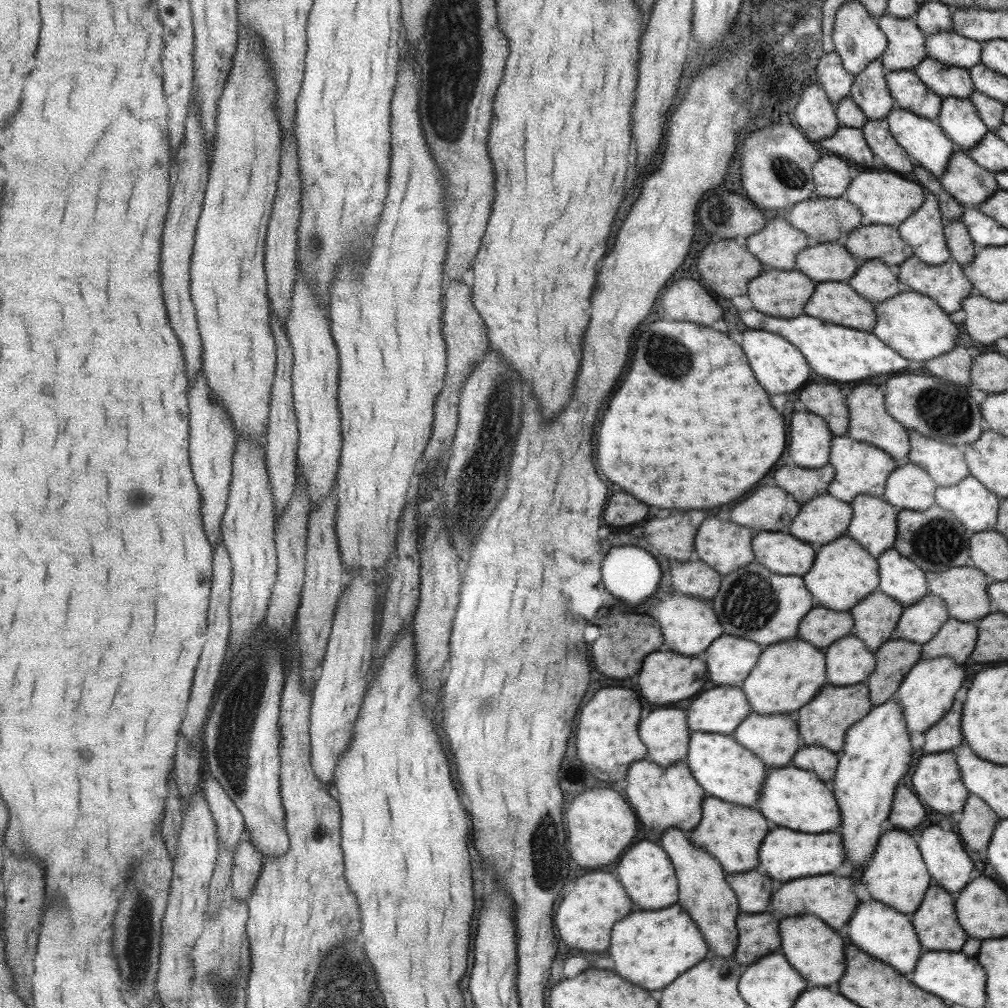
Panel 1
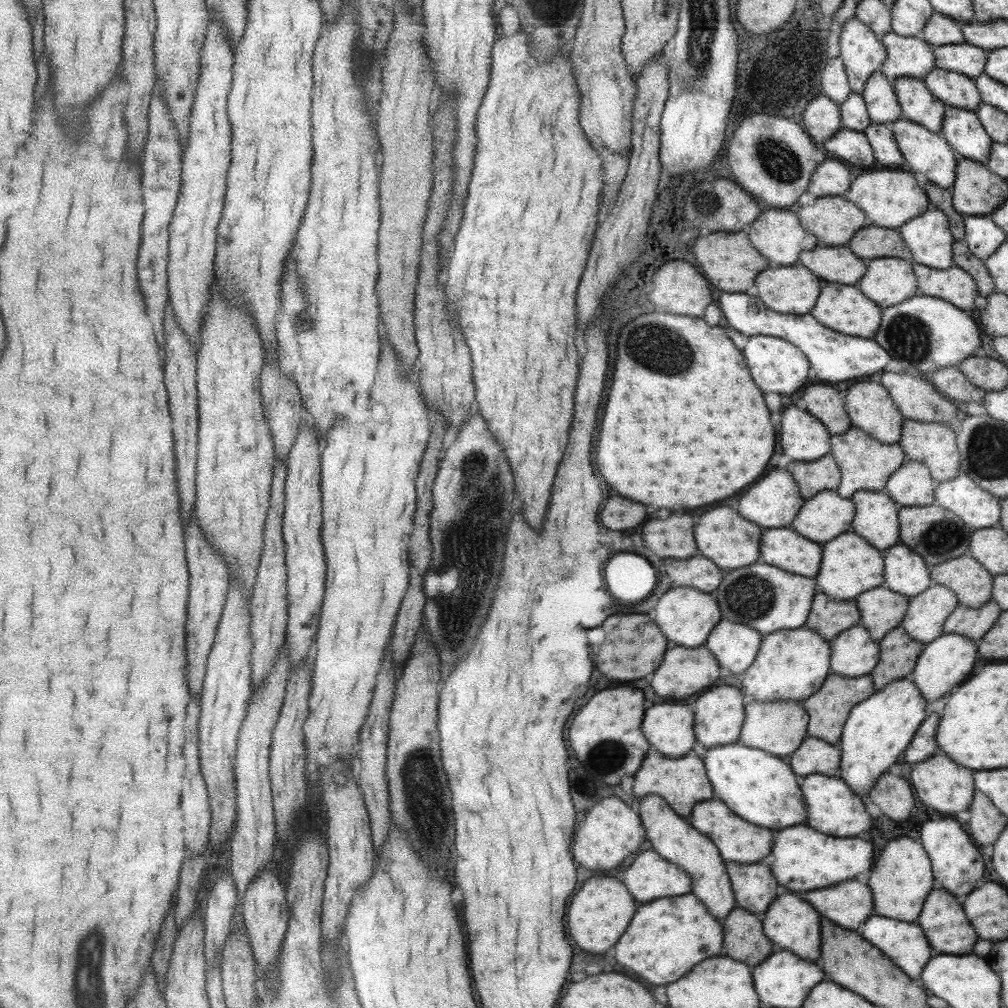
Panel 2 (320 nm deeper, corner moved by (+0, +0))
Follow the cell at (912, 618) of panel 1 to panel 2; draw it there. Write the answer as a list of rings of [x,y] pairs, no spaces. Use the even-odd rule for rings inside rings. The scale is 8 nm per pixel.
[[[931,584],[908,599],[908,609],[898,624],[913,640],[926,645],[942,633],[945,619],[956,609],[956,594],[946,586]]]

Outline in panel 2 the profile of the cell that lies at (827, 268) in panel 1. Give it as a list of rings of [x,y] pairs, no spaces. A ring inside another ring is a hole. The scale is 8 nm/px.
[[[817,245],[811,250],[801,251],[798,257],[799,265],[811,270],[822,283],[840,282],[847,285],[855,285],[866,270],[866,260],[855,257],[846,245],[835,246],[835,248]]]

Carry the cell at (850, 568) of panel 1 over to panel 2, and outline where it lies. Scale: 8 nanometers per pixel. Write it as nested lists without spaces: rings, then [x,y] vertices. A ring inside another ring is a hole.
[[[853,530],[838,534],[821,544],[821,568],[814,576],[819,590],[836,601],[851,601],[864,590],[869,590],[884,582],[884,556],[873,548],[863,537]]]

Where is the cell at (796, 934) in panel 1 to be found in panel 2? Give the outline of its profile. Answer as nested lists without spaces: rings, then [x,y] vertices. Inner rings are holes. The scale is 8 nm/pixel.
[[[781,894],[776,896],[763,913],[762,931],[763,934],[781,949],[788,950],[803,960],[819,962],[820,958],[820,914],[809,902],[793,896],[793,894]]]

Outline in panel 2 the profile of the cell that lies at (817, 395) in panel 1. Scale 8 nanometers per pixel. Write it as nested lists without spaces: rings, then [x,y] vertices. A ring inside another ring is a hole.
[[[810,385],[803,388],[797,396],[801,396],[799,406],[803,406],[811,416],[818,418],[830,435],[844,433],[852,427],[844,400],[829,385]]]

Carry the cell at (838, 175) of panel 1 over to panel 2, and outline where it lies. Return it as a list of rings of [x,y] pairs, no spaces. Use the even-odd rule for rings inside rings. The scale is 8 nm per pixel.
[[[827,157],[811,173],[806,192],[814,198],[842,196],[851,184],[849,170],[838,159]]]

